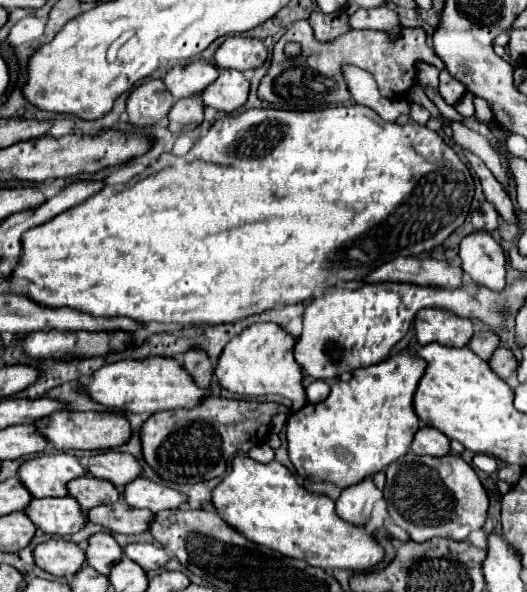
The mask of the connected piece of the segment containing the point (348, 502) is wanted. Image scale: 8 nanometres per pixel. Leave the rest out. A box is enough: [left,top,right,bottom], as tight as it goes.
[336,476,382,524]

